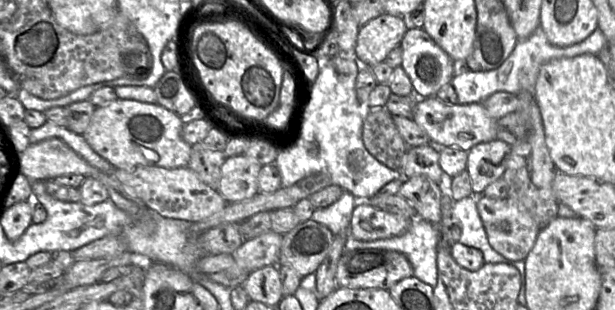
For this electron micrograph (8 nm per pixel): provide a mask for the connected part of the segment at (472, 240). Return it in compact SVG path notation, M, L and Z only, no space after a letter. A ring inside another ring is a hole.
M475 196L466 197L454 203L452 223L458 223L461 226L461 236L458 242L480 250L485 263L506 263L514 266L520 272L521 286L524 286L525 260L509 260L491 247L478 213Z

